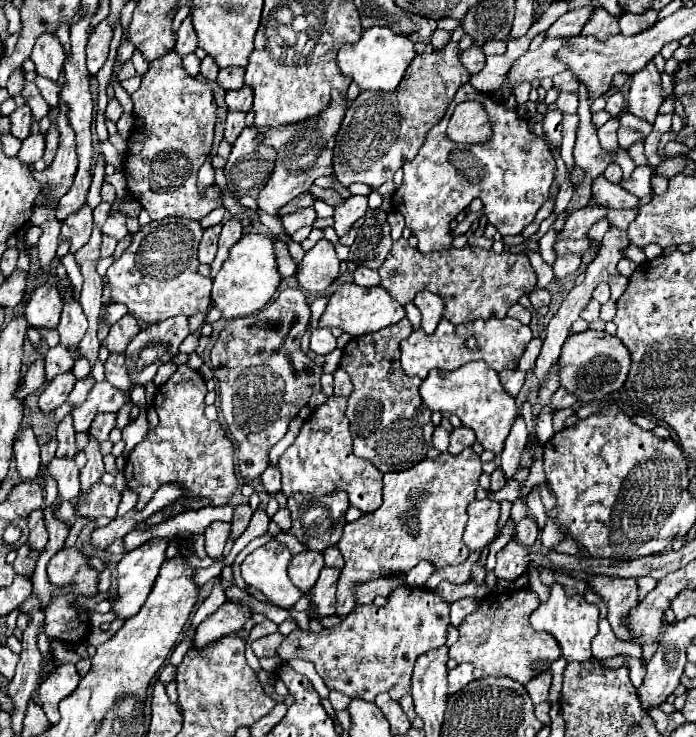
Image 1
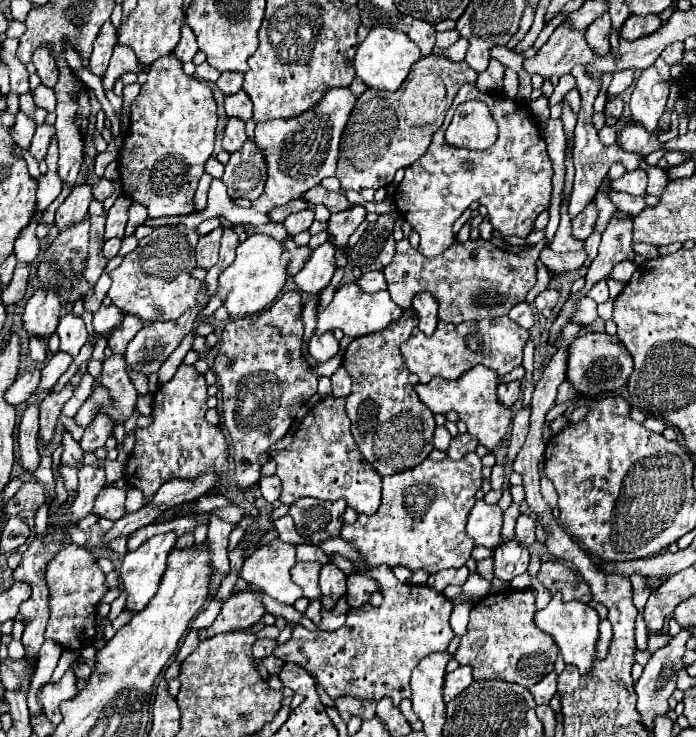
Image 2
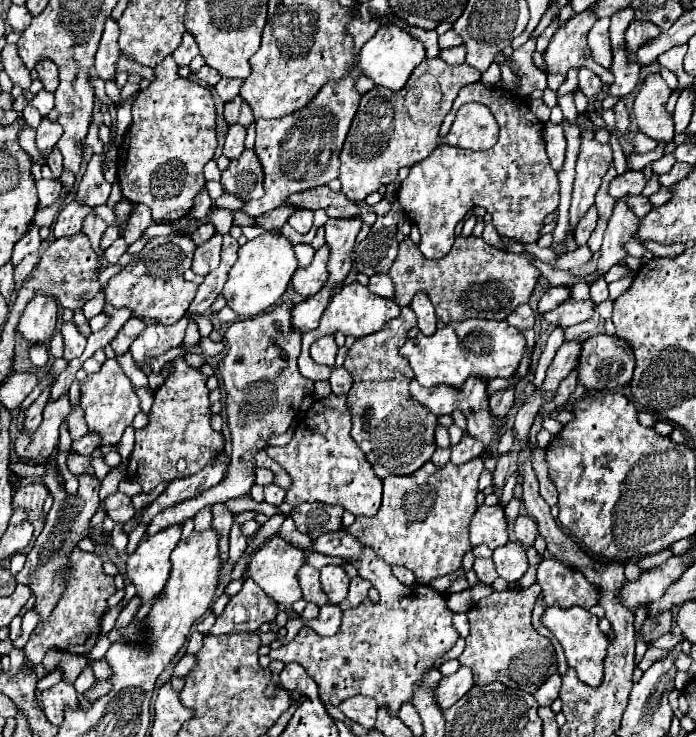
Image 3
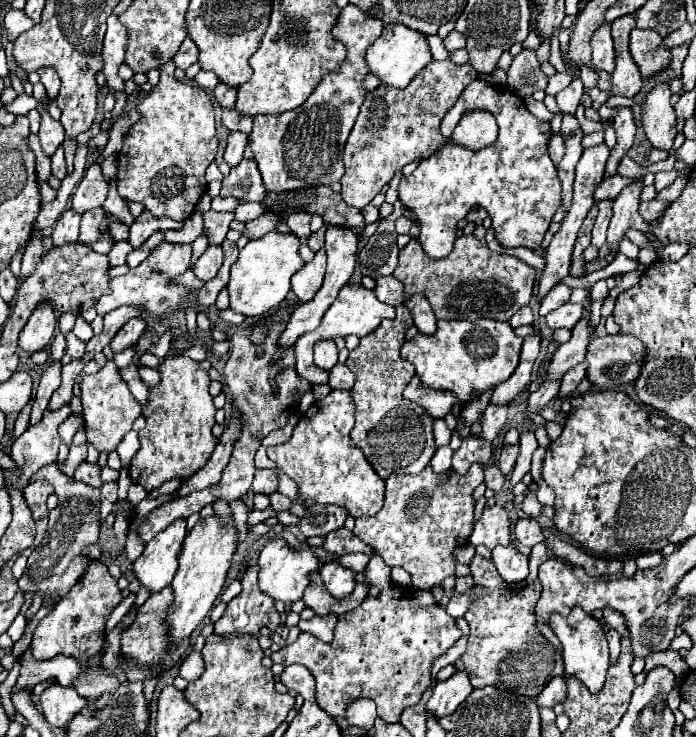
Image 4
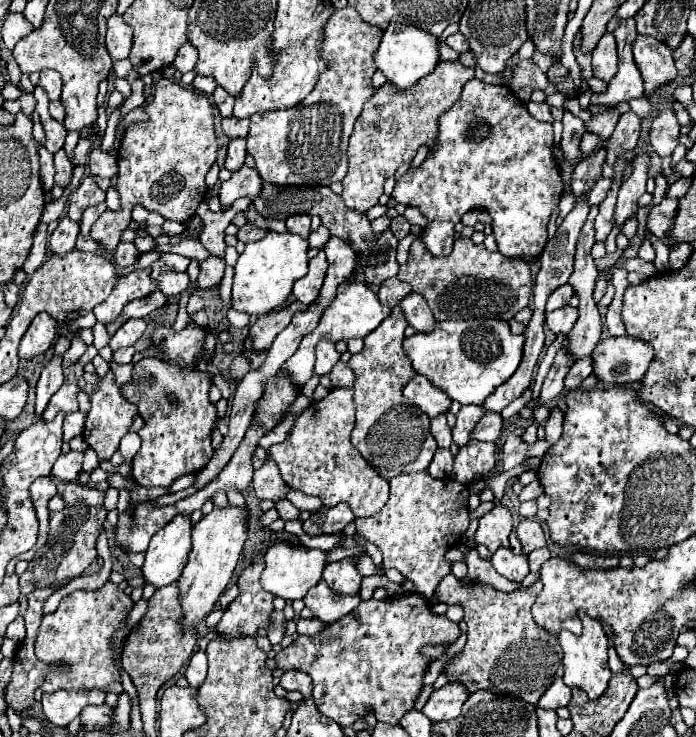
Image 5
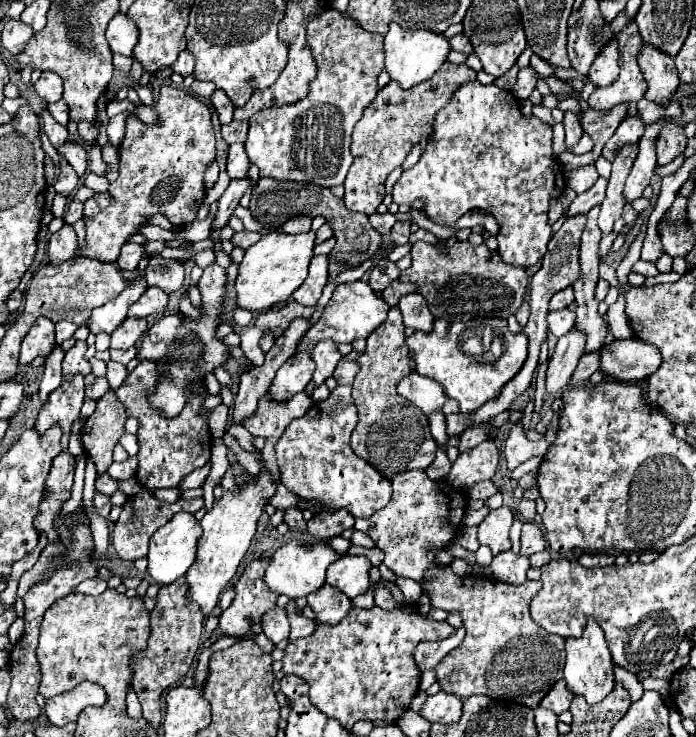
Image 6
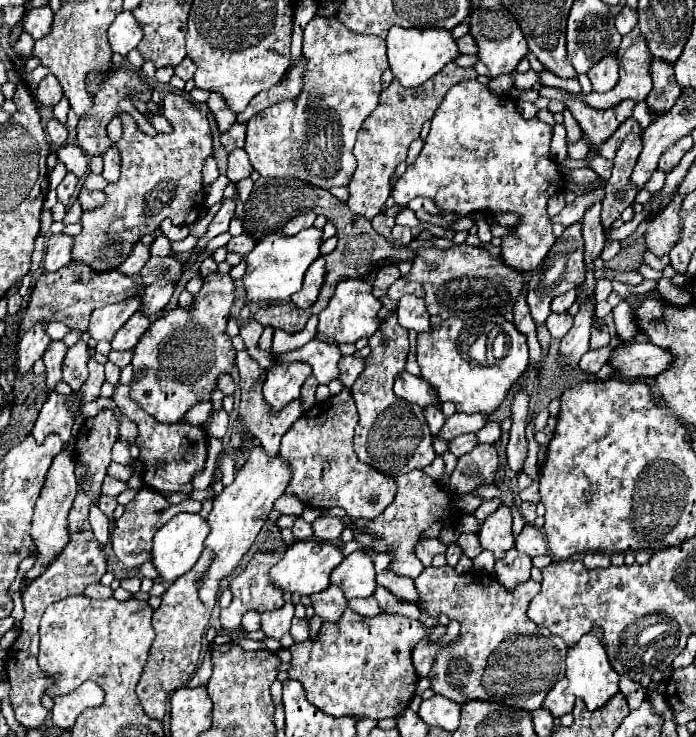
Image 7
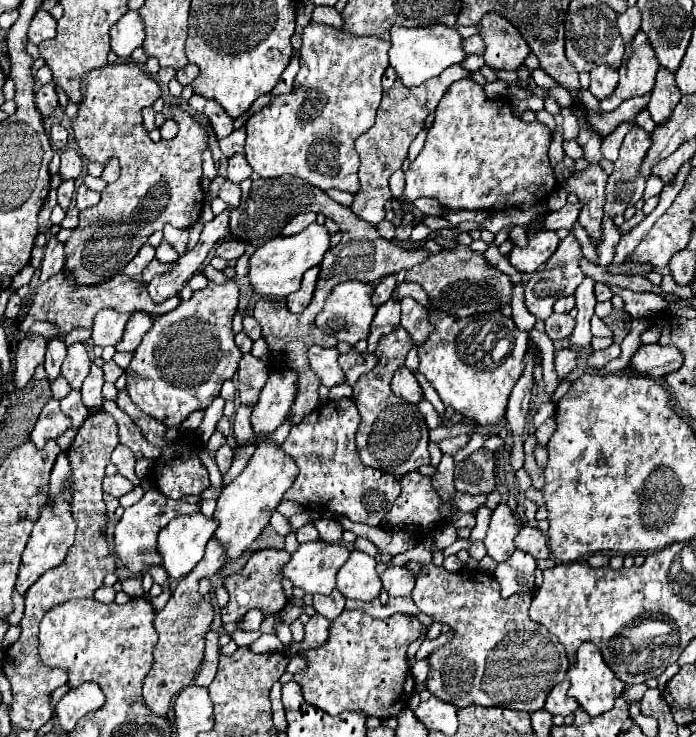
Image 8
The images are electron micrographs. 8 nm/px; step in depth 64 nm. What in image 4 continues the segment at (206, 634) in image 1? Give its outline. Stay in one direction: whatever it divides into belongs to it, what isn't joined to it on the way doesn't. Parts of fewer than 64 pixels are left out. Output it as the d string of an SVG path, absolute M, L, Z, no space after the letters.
M248 566L242 576L242 592L226 606L224 616L214 624L216 634L258 634L262 626L276 630L280 614L274 608L274 600L260 592L256 582L258 568Z

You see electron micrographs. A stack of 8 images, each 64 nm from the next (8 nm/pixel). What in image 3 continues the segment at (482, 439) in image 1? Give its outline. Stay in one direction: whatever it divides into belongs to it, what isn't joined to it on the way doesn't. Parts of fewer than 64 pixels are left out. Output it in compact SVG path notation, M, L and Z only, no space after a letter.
M468 378L460 388L454 388L454 386L448 386L448 384L438 384L438 386L432 386L432 388L422 388L416 380L412 380L410 384L410 394L420 402L424 404L432 414L436 416L442 416L442 414L452 414L454 410L460 410L464 416L466 416L466 422L468 422L468 434L476 440L480 440L482 444L490 446L490 442L498 436L500 432L500 426L506 422L506 418L500 418L500 416L494 416L488 408L488 400L490 400L490 392L488 392L488 382L486 380L480 380L480 378Z

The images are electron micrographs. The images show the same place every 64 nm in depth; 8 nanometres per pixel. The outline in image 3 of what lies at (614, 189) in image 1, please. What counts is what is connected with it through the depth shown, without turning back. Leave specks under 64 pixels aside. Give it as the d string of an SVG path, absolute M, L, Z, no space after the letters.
M626 196L626 204L632 208L632 212L640 218L640 216L646 216L650 210L652 210L652 204L646 196Z

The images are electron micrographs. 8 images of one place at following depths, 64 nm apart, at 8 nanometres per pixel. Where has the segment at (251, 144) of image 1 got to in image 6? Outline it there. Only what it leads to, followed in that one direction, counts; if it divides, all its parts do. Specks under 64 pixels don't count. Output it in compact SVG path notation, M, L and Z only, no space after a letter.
M246 176L246 178L230 180L228 188L224 190L222 198L218 200L218 206L220 206L220 208L218 208L218 214L216 214L216 218L214 218L212 228L224 228L224 226L226 226L226 222L228 222L228 218L232 216L234 208L238 206L238 202L240 202L240 198L242 198L242 194L244 194L246 190L252 190L254 186L256 186L256 182L254 182L254 180L250 180L248 176Z

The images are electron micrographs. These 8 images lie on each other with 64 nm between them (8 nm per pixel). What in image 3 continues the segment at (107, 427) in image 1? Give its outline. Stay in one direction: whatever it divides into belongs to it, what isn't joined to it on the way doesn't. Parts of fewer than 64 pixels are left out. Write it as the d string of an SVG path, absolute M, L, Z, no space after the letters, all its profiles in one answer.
M88 432L84 438L76 440L72 446L76 448L76 452L80 452L84 456L90 456L96 448L102 446L102 440L100 440L100 434L98 432Z

